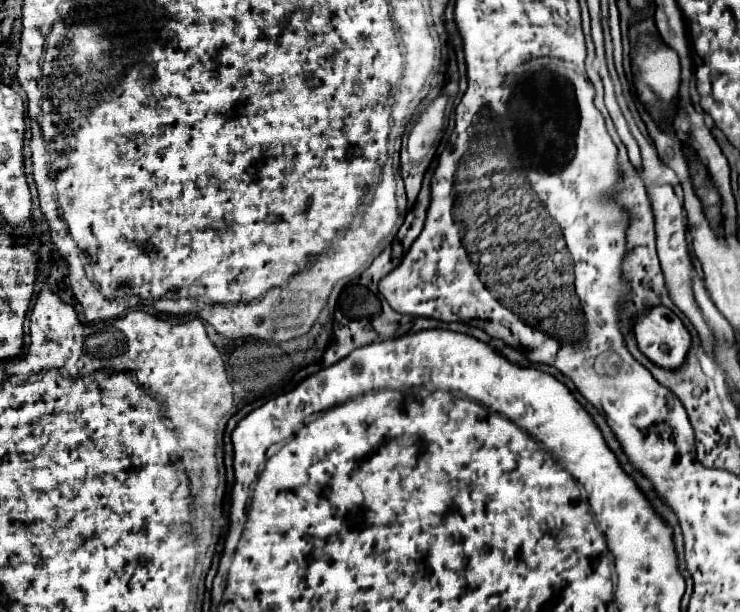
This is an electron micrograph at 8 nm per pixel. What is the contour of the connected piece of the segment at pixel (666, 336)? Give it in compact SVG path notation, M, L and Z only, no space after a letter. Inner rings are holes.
M653 307L635 321L637 345L653 363L665 369L681 367L691 347L683 321L667 307Z

